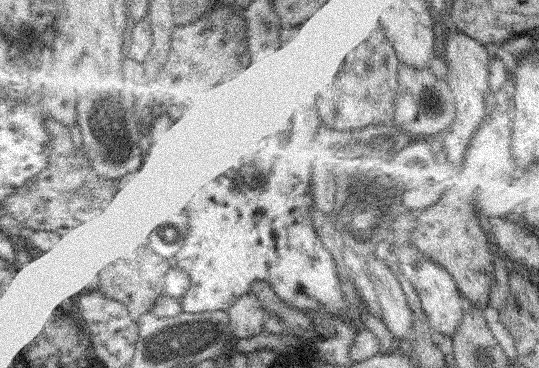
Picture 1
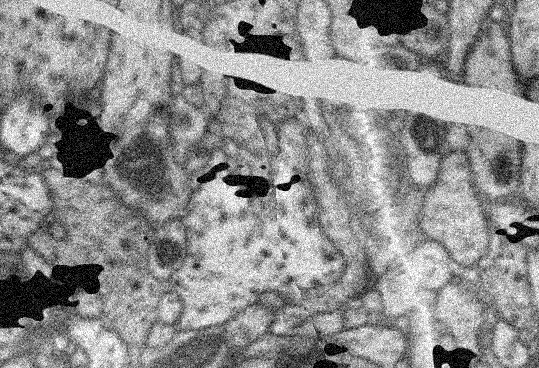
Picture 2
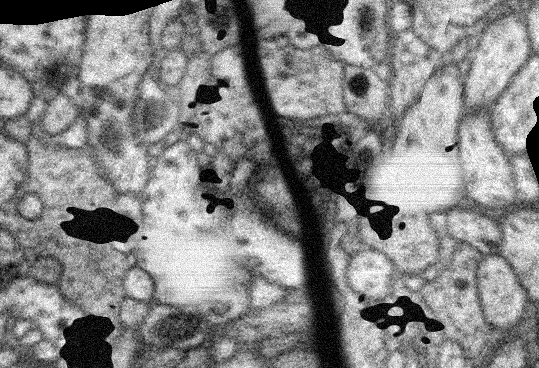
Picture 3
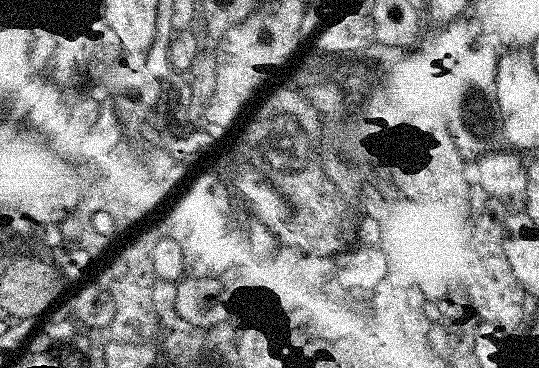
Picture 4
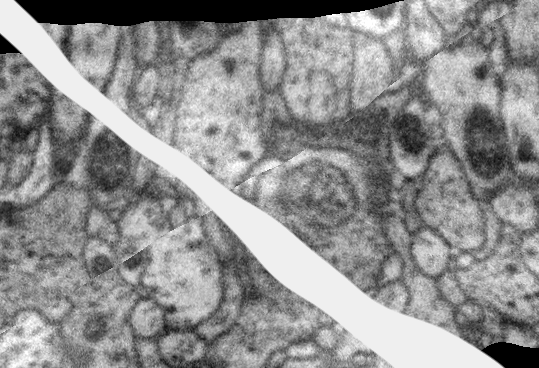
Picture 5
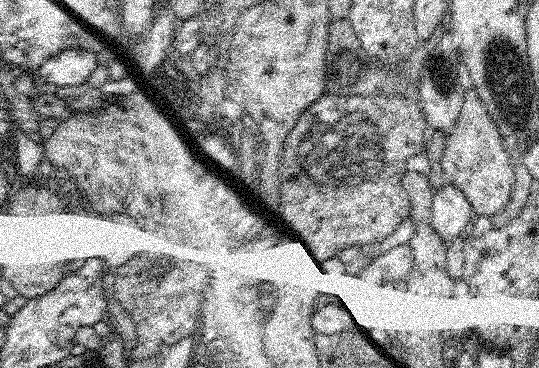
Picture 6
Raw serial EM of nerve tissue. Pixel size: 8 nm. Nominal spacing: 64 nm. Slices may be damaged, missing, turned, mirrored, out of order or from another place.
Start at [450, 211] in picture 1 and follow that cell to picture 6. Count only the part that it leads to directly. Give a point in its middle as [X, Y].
[476, 161]

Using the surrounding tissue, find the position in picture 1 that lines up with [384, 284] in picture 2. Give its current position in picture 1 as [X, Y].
[382, 302]

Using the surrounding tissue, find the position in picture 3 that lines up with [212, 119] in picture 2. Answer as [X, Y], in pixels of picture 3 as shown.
[180, 115]

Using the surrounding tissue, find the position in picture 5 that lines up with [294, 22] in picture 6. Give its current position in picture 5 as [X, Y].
[233, 77]

